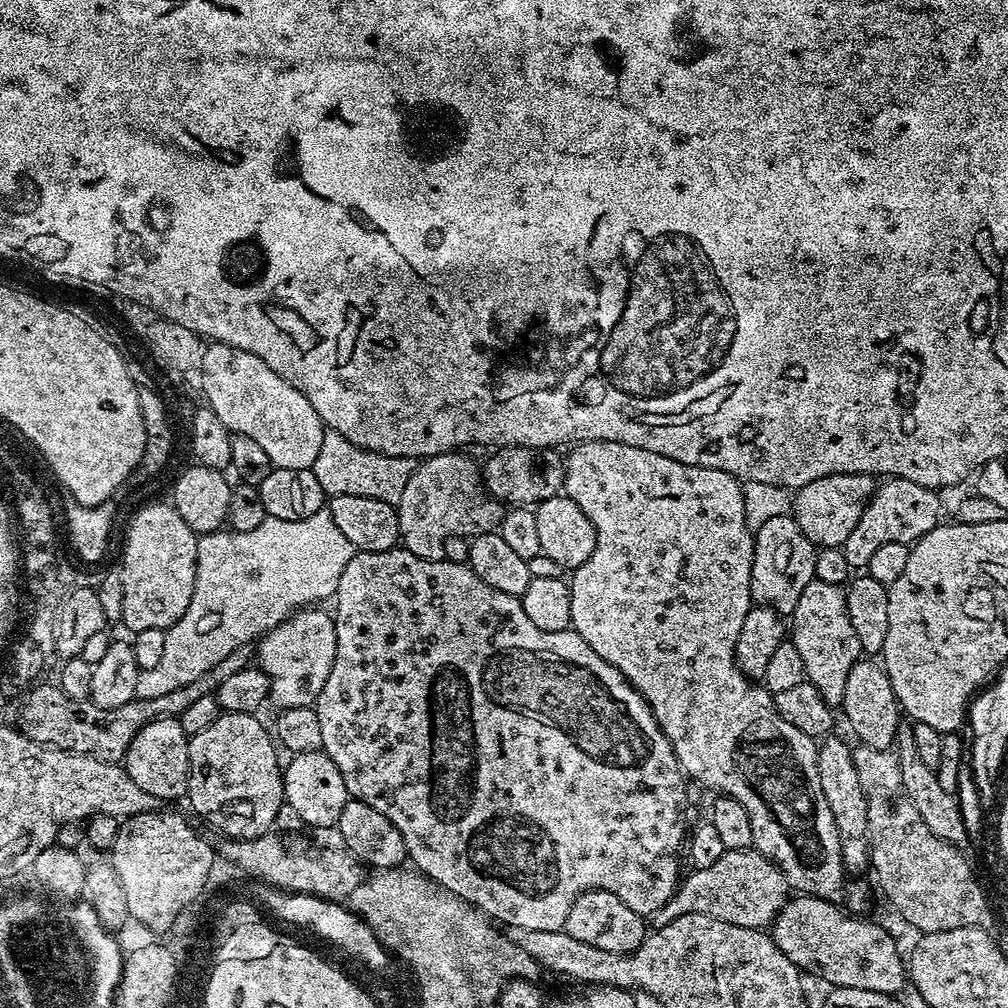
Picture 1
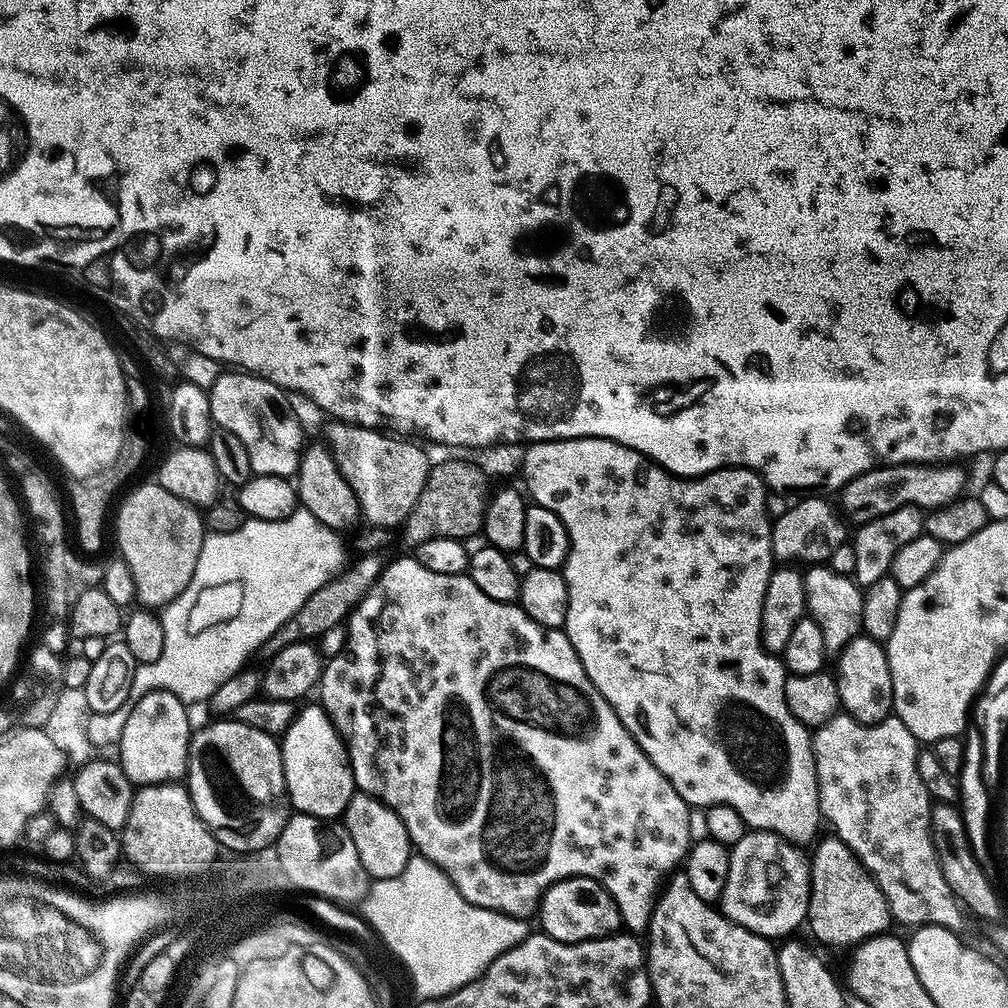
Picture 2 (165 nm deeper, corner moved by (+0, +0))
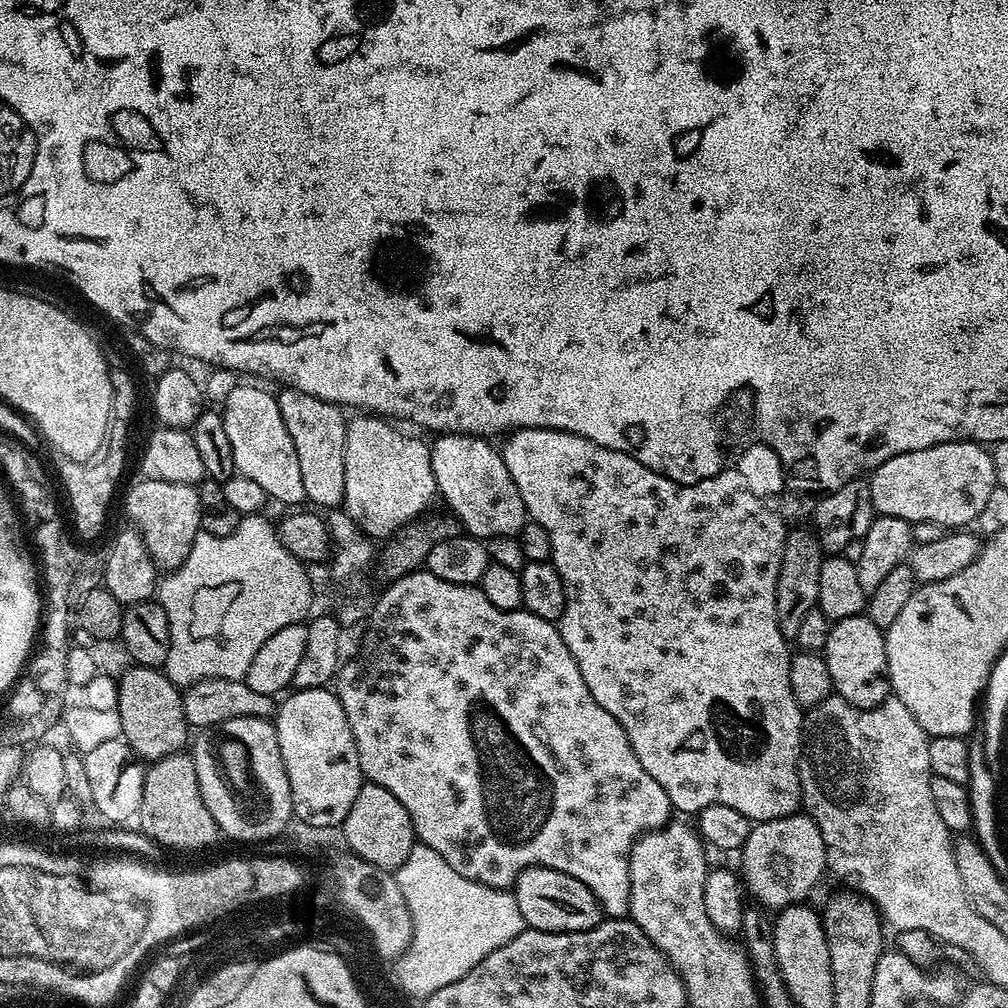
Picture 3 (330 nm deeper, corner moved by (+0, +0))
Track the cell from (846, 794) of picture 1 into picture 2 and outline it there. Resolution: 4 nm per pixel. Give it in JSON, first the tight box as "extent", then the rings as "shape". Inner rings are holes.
{"extent":[806,834,893,948],"shape":[[[835,834],[822,840],[810,852],[812,889],[806,928],[832,948],[855,946],[872,936],[883,935],[893,919],[881,887],[846,842]]]}

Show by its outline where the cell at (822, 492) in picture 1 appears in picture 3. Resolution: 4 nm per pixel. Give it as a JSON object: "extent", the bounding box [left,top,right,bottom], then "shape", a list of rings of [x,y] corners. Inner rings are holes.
{"extent":[867,440,997,530],"shape":[[[955,440],[890,458],[875,468],[867,486],[872,507],[881,516],[902,518],[911,525],[934,523],[943,530],[960,530],[975,521],[997,483],[991,451],[979,442]]]}

